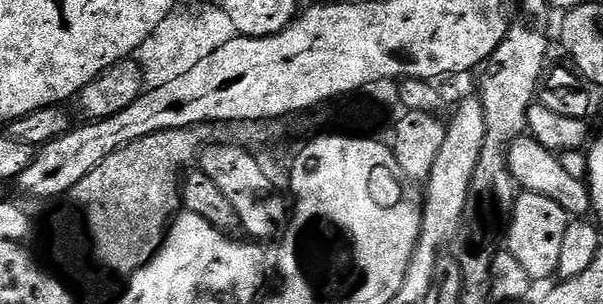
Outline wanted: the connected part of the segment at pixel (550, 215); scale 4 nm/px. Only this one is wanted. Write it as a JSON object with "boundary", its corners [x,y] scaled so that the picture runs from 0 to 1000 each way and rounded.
{"boundary":[[[861,635],[854,671],[847,681],[847,724],[841,734],[841,799],[837,822],[857,859],[864,859],[864,885],[877,898],[882,924],[919,908],[930,859],[930,789],[944,730],[944,711],[924,661],[910,661],[910,648]]]}

